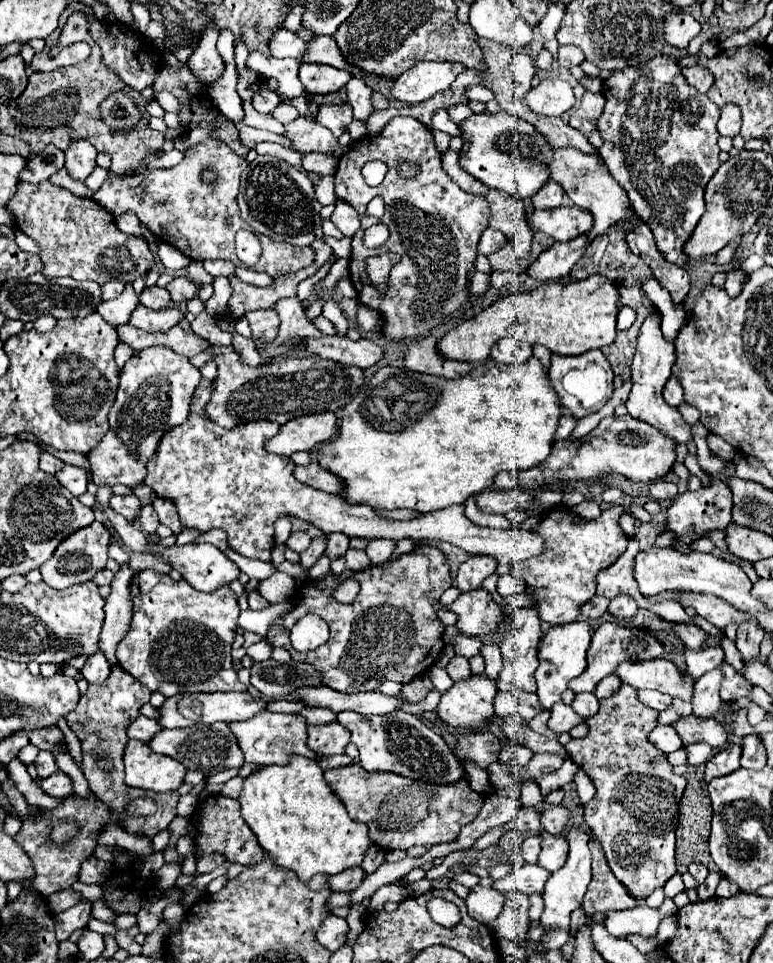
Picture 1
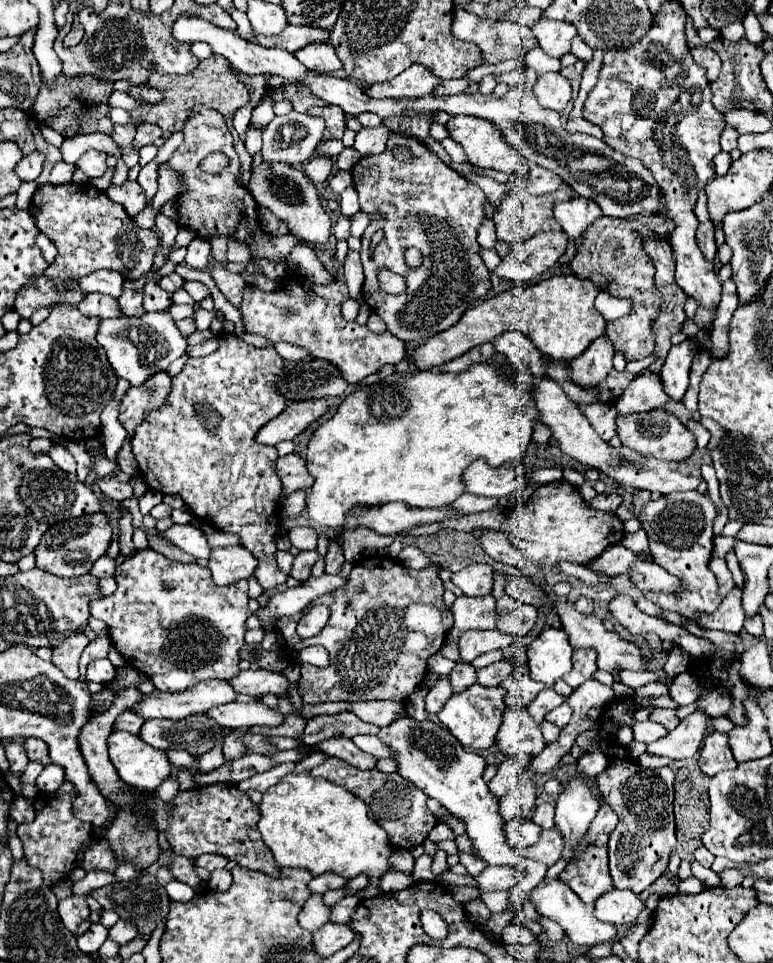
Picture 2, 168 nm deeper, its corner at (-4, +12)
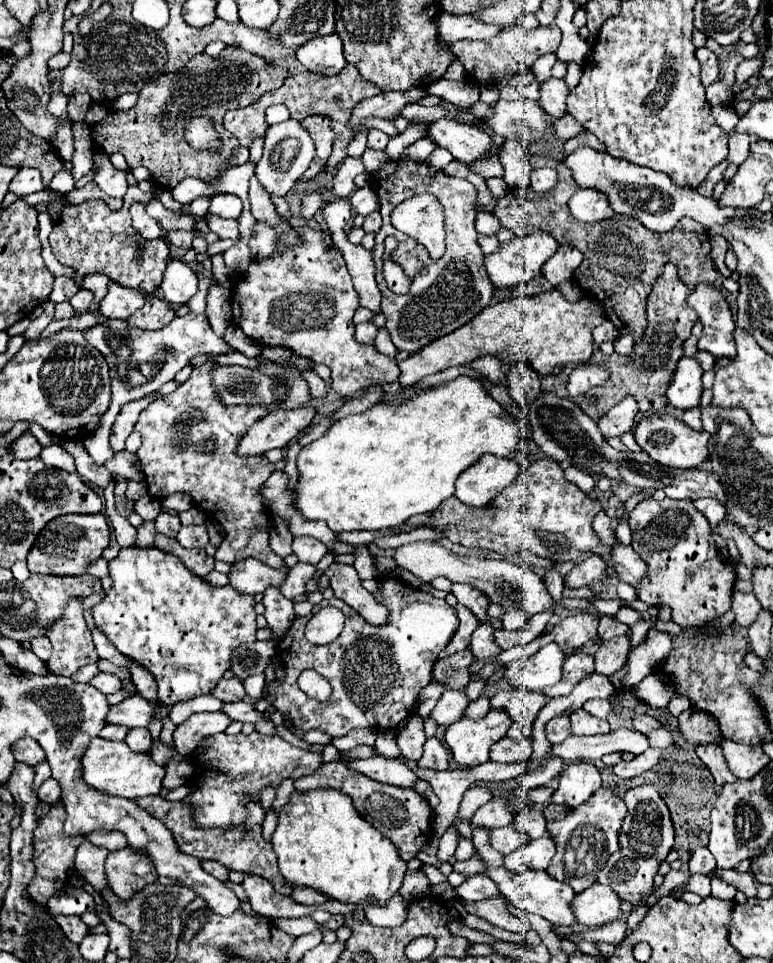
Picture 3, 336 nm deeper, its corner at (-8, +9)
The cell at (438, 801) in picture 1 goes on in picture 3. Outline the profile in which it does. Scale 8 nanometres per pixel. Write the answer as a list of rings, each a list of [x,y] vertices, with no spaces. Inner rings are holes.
[[[340,760],[322,764],[318,768],[318,772],[314,772],[312,776],[298,778],[294,782],[294,788],[296,788],[296,792],[308,792],[308,790],[316,790],[316,788],[332,788],[332,790],[340,790],[346,796],[350,796],[358,814],[370,826],[374,826],[376,830],[380,830],[384,836],[388,836],[394,842],[394,846],[398,848],[404,862],[416,858],[416,854],[428,842],[428,836],[432,832],[432,824],[430,824],[432,808],[424,796],[420,796],[418,792],[414,792],[410,788],[396,788],[396,786],[386,786],[376,780],[370,780],[370,778],[362,776],[360,772],[354,772]]]

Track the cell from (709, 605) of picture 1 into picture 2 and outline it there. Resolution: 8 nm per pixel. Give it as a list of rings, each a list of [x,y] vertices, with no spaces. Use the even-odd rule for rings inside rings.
[[[636,563],[630,571],[630,579],[644,593],[678,593],[678,577],[666,573],[666,569],[654,563]]]

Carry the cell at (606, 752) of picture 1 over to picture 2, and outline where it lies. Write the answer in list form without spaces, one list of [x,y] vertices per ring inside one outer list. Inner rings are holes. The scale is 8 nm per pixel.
[[[630,697],[614,699],[602,711],[600,727],[580,733],[576,743],[582,745],[588,753],[602,751],[608,757],[608,767],[596,777],[594,785],[608,803],[614,813],[618,815],[618,825],[614,833],[610,833],[608,841],[608,855],[610,855],[610,875],[616,889],[632,889],[634,893],[642,893],[648,889],[666,869],[670,855],[676,845],[674,835],[674,781],[676,775],[670,767],[662,769],[644,769],[630,759],[630,749],[618,743],[618,729],[622,725],[634,725],[636,703]]]

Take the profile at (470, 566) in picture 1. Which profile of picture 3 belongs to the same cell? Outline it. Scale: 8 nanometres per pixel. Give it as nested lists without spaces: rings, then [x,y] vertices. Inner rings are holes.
[[[452,584],[452,594],[458,598],[458,604],[472,610],[472,614],[480,620],[480,624],[488,620],[488,614],[486,614],[488,598],[484,596],[484,592],[478,592],[476,588],[466,584]]]

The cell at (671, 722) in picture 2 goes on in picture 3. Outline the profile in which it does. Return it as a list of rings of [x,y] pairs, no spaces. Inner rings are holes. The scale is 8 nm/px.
[[[648,714],[634,716],[632,724],[634,724],[634,730],[638,730],[638,732],[642,732],[642,734],[648,734],[648,732],[652,732],[652,730],[656,730],[656,728],[662,726],[656,718],[652,718],[652,716],[648,716]]]

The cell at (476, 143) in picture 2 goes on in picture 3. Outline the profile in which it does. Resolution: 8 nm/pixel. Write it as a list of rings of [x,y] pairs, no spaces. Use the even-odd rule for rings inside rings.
[[[436,120],[428,126],[426,136],[440,148],[446,148],[460,162],[476,162],[488,158],[490,138],[486,132],[472,124],[462,124],[456,120]]]

